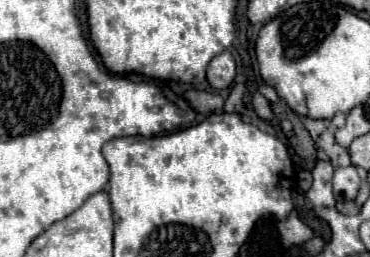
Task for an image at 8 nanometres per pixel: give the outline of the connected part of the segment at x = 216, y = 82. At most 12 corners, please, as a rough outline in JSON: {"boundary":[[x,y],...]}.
{"boundary":[[229,51],[207,65],[213,89],[227,89],[235,79],[235,61]]}

